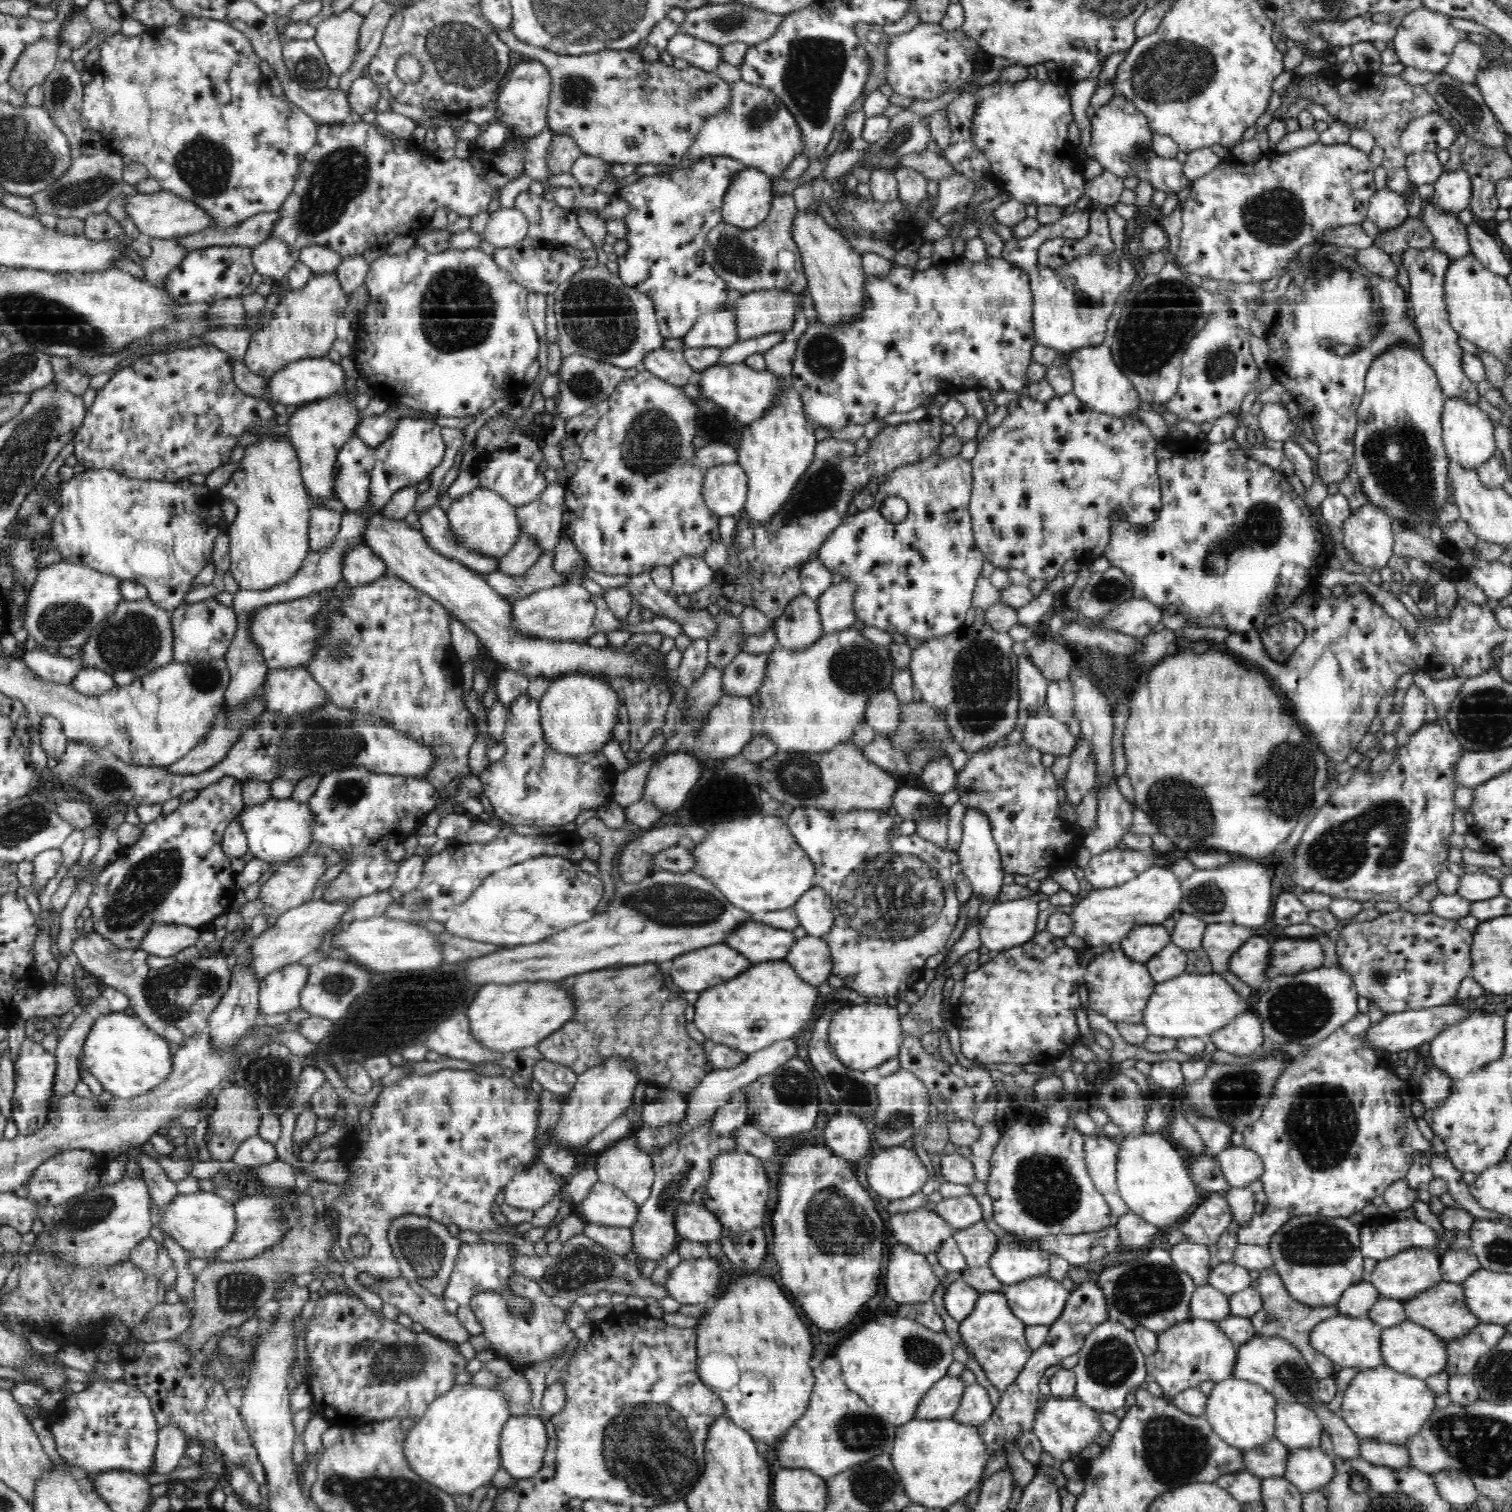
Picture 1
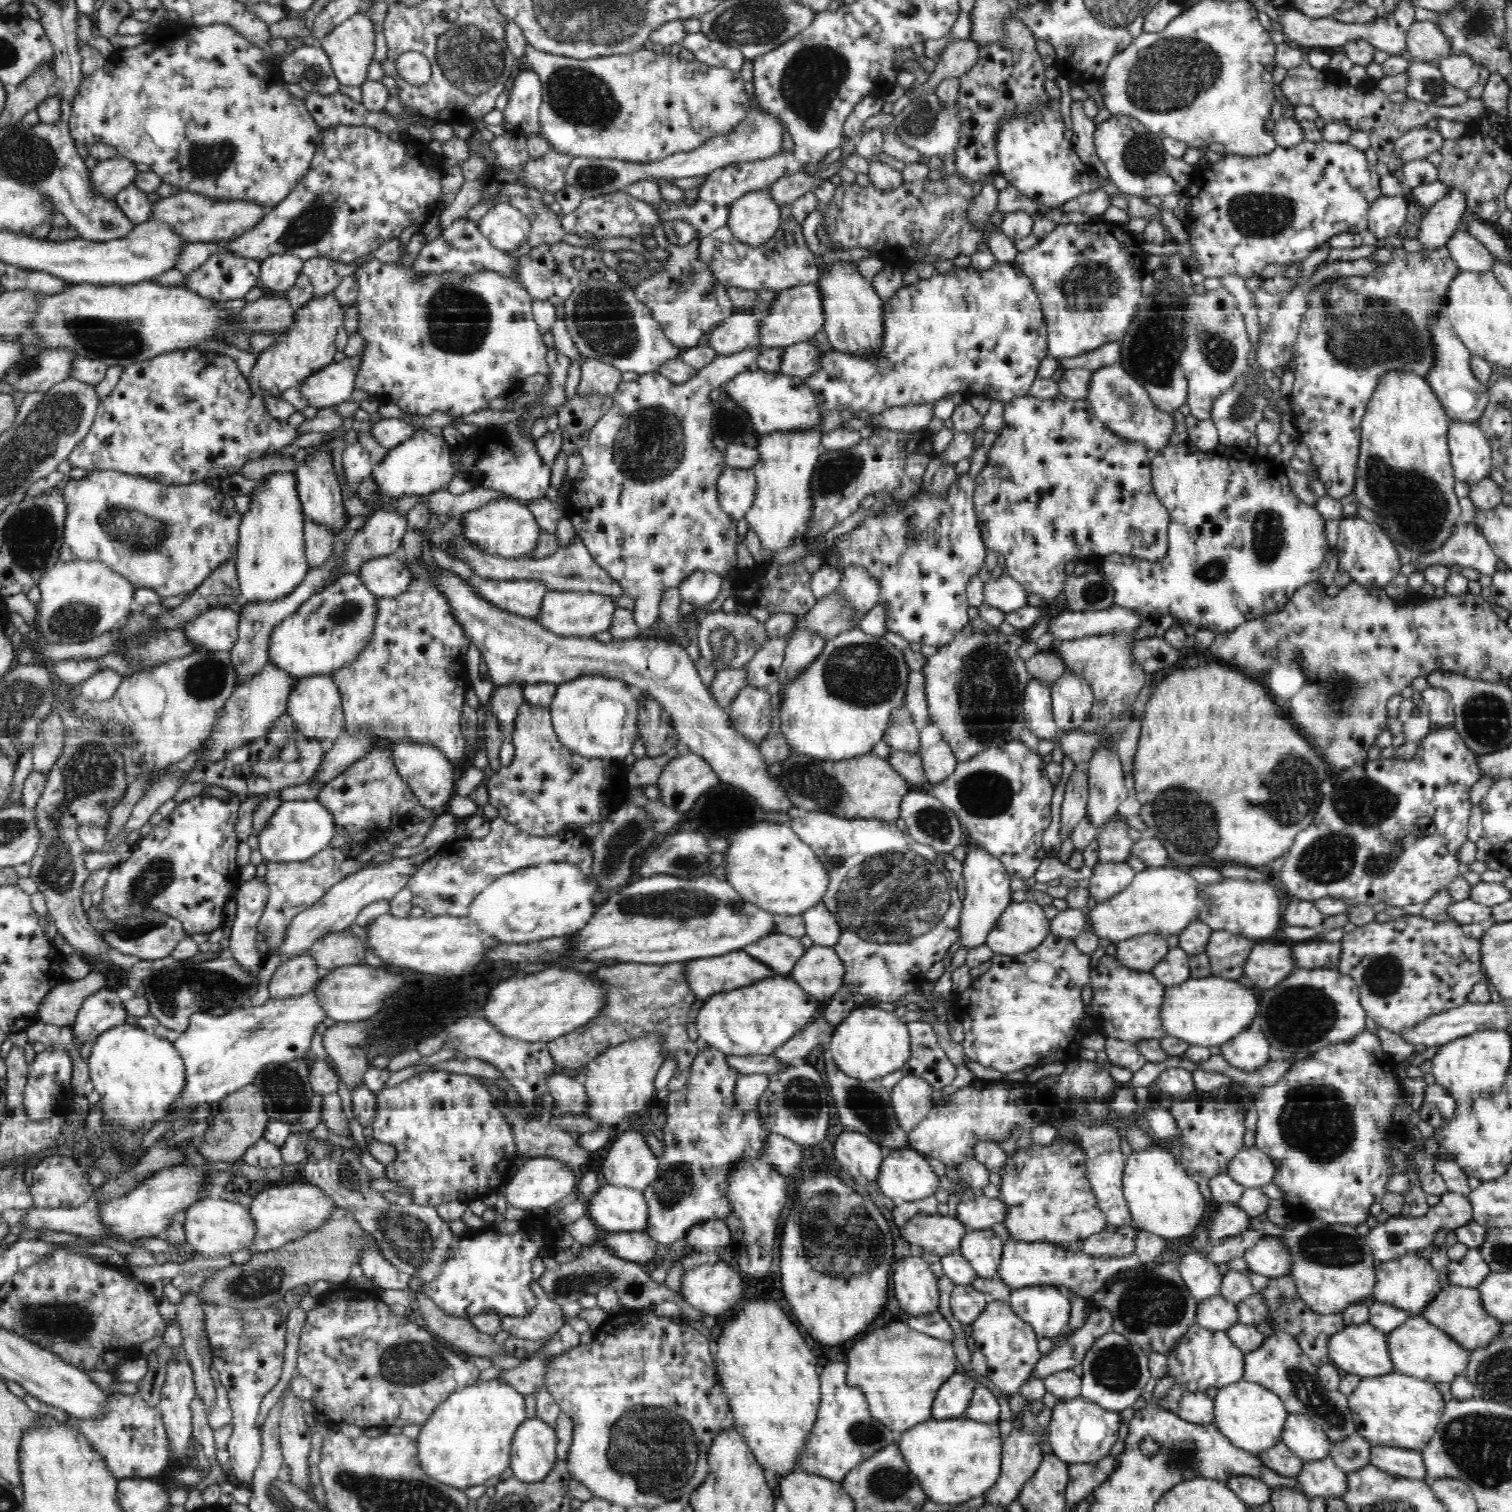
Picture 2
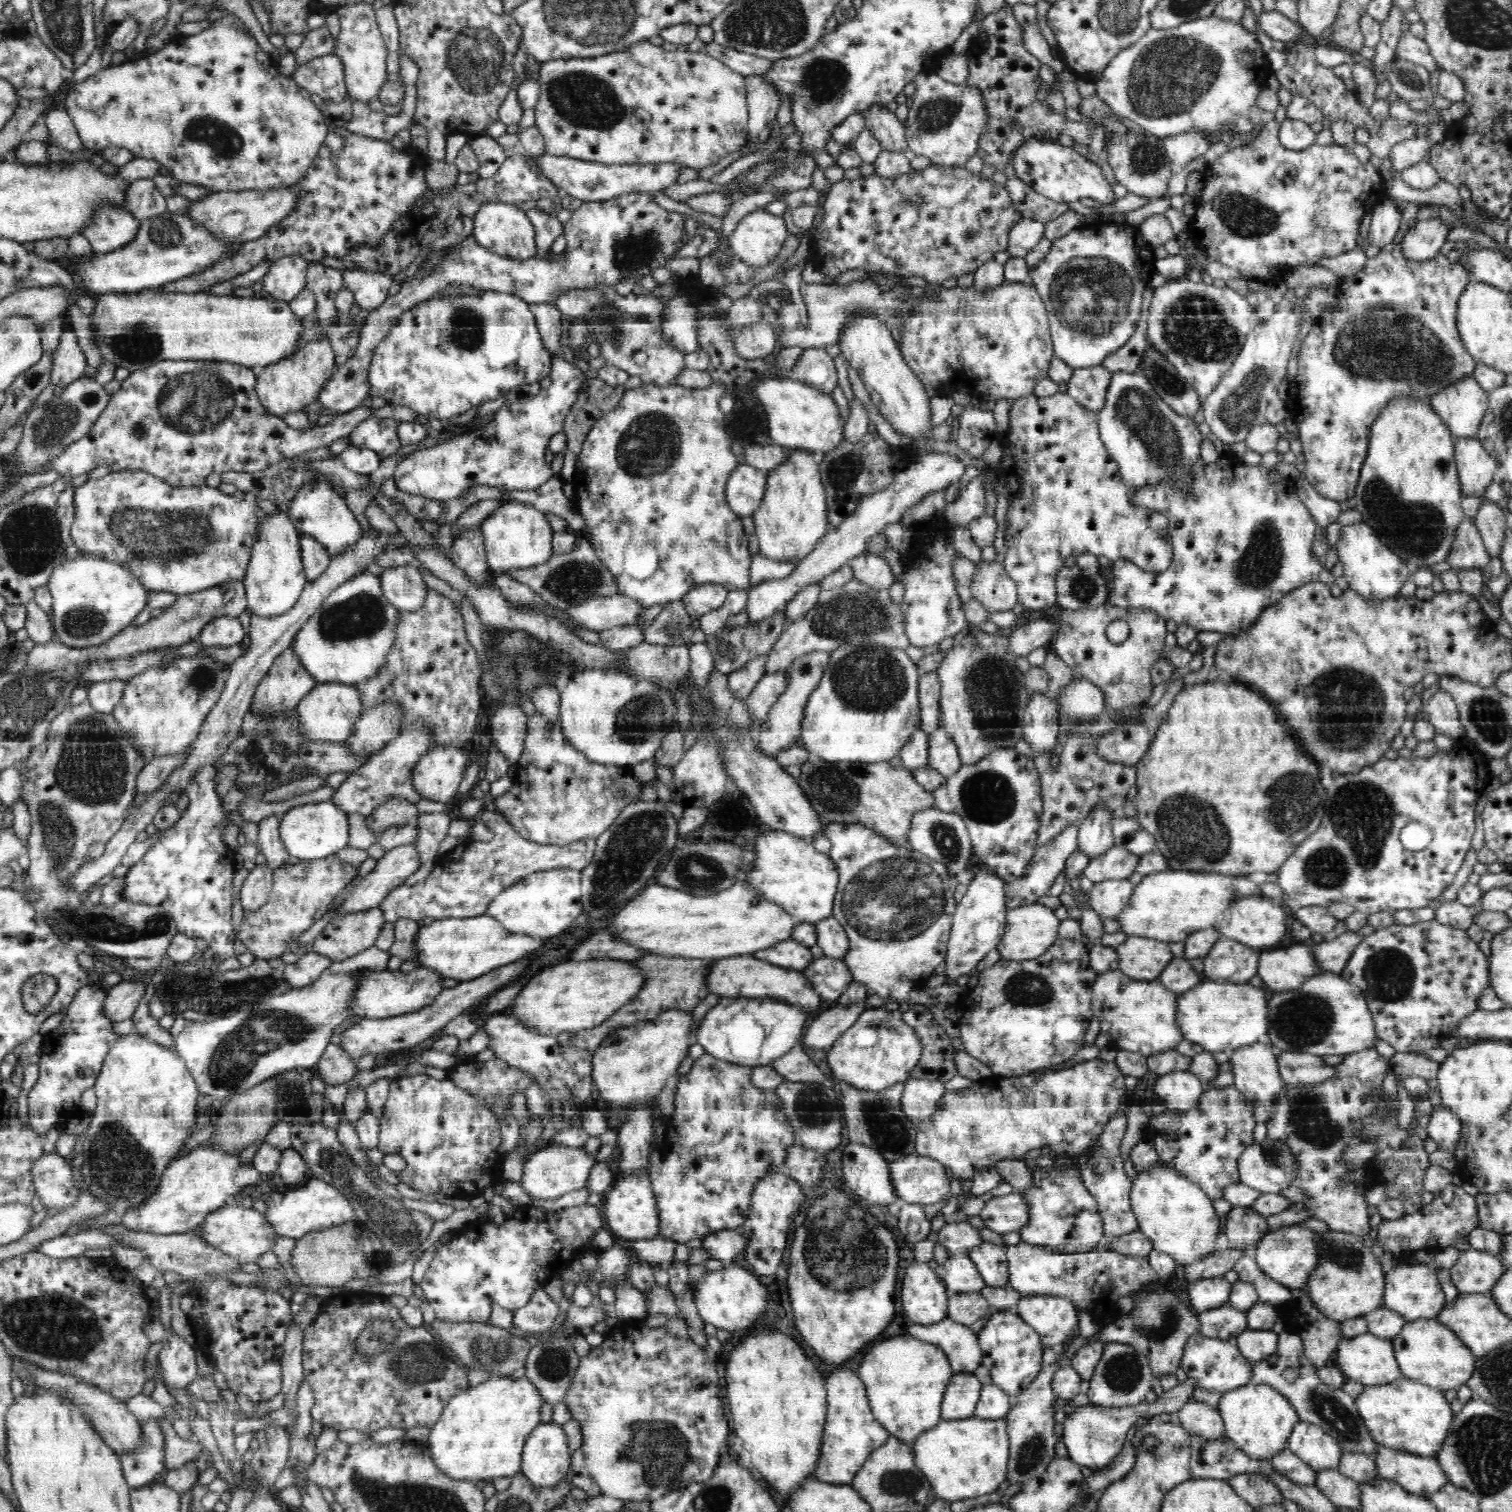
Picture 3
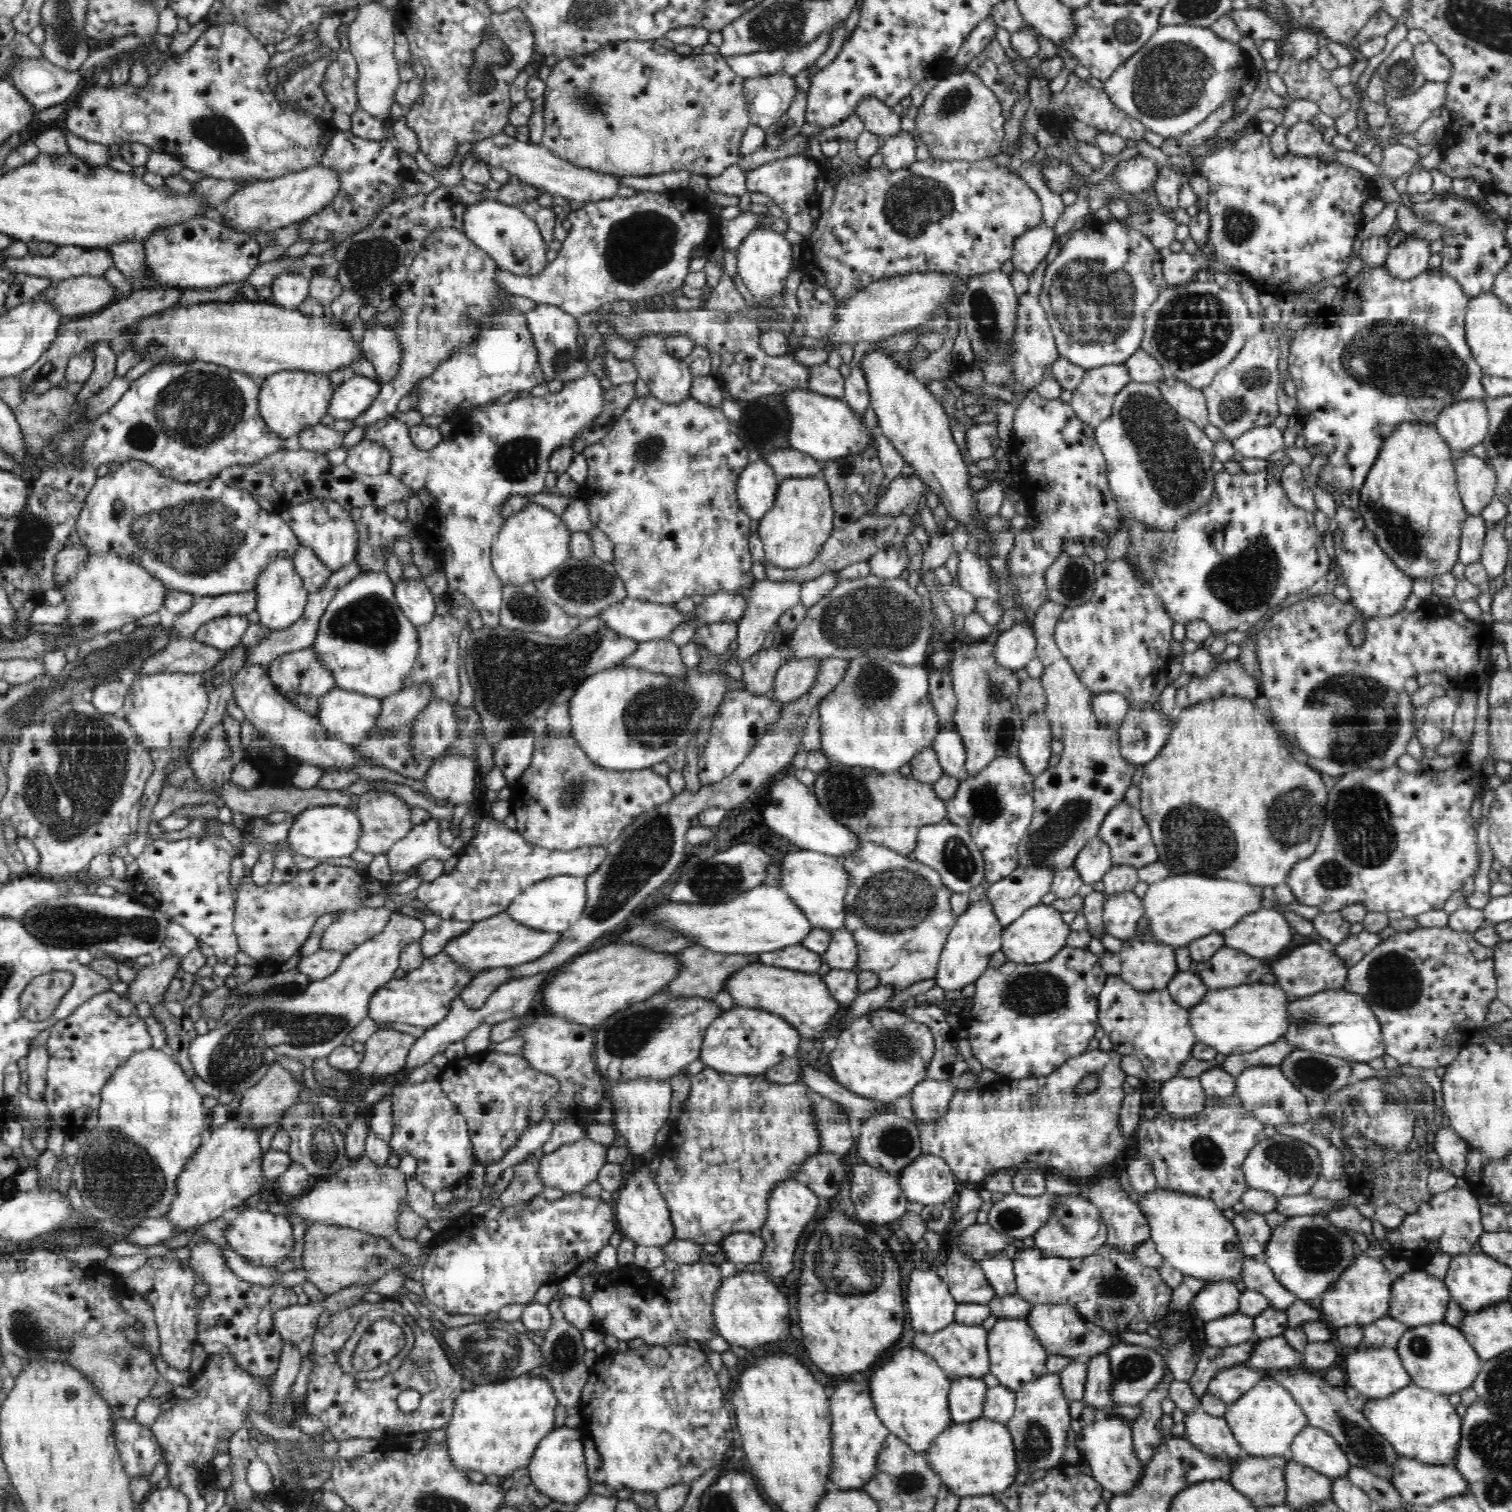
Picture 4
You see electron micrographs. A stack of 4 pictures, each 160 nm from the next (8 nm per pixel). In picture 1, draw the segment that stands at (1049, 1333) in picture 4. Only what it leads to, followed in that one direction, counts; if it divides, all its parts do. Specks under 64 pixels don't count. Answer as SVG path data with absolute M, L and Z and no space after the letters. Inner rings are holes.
M1050 1275L1005 1285L1002 1292L1013 1314L1029 1327L1052 1327L1063 1315L1068 1289Z

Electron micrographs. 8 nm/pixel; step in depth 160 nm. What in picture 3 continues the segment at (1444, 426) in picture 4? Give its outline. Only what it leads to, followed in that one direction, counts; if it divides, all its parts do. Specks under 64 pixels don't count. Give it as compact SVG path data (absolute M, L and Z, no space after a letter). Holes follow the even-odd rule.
M1472 376L1436 394L1430 403L1454 439L1476 438L1489 407L1488 391Z

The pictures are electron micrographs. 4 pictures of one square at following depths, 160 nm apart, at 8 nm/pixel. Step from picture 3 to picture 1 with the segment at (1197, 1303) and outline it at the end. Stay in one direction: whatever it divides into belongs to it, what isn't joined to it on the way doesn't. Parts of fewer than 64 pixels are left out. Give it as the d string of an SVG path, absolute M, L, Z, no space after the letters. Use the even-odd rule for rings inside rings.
M1184 1239L1167 1251L1180 1272L1192 1277L1196 1286L1208 1285L1210 1274L1210 1253L1206 1246L1193 1244Z

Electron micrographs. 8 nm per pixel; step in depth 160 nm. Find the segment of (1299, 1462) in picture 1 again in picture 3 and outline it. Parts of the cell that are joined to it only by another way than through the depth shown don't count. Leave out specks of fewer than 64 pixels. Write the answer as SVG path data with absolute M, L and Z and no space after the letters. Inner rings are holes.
M1338 1470L1317 1472L1314 1486L1321 1490L1337 1507L1358 1508L1361 1506L1362 1493L1359 1484L1344 1476Z

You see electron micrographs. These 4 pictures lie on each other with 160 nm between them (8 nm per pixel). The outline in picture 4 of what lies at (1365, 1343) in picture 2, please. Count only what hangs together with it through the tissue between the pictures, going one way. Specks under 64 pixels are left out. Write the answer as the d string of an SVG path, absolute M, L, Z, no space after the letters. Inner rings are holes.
M1362 1347L1355 1351L1348 1350L1345 1356L1344 1370L1349 1386L1355 1388L1368 1399L1386 1399L1412 1384L1411 1375L1406 1372L1403 1361L1395 1348Z

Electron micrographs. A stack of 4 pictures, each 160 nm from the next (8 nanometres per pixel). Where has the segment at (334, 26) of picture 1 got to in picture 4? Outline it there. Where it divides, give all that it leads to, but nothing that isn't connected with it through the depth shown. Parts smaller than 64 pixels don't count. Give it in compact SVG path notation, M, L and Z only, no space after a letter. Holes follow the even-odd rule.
M372 1L357 7L358 15L348 25L349 49L357 62L357 104L366 113L382 120L390 119L391 104L395 101L396 90L401 83L398 77L399 64L394 56L395 12Z

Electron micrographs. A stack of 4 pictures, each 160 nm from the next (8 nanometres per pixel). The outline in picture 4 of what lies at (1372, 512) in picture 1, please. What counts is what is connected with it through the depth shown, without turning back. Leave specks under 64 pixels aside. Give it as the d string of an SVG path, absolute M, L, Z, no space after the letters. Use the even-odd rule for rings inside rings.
M1338 506L1335 519L1338 523L1338 528L1333 532L1337 564L1351 593L1350 601L1368 619L1390 618L1398 614L1412 592L1412 578L1388 558L1372 531L1366 528L1360 511Z

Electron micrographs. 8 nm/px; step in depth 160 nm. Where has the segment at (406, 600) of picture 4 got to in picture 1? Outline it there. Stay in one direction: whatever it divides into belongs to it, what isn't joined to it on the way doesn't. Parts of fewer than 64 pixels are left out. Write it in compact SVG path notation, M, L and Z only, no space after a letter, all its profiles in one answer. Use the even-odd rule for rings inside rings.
M358 543L343 556L342 576L350 585L373 583L379 576L388 575L386 565L364 543Z

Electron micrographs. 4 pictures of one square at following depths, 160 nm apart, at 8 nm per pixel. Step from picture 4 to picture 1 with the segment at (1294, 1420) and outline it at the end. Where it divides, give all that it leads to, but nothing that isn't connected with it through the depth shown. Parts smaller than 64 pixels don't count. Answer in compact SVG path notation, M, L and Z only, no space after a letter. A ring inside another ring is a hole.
M1238 1378L1214 1383L1207 1396L1203 1414L1213 1431L1228 1444L1241 1450L1259 1447L1275 1437L1275 1408L1277 1398L1259 1384Z

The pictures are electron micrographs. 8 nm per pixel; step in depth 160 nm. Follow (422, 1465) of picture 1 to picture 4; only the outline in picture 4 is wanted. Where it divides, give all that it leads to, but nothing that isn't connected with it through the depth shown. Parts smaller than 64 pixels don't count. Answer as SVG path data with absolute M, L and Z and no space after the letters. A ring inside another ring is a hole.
M529 1374L492 1384L479 1384L462 1391L455 1402L451 1422L446 1426L445 1445L456 1468L464 1473L479 1472L508 1477L516 1470L528 1467L540 1442L555 1430L555 1408L558 1406L553 1385L544 1376Z

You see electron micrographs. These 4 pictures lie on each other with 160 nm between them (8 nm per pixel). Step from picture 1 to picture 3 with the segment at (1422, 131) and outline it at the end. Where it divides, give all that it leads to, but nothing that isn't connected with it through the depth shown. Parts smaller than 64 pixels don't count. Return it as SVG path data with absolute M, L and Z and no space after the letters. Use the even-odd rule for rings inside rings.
M1414 136L1397 142L1390 149L1388 156L1393 170L1400 174L1406 167L1417 165L1426 156L1426 152L1428 152L1431 146L1432 144L1427 136Z

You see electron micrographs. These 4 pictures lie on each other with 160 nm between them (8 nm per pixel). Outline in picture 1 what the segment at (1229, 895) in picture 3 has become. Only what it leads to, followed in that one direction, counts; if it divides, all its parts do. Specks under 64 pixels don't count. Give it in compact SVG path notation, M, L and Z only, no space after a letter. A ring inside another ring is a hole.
M1153 865L1118 887L1093 888L1069 914L1072 919L1071 932L1087 942L1089 947L1109 946L1112 942L1120 942L1132 928L1162 925L1171 914L1180 912L1182 894L1178 876L1170 868Z

